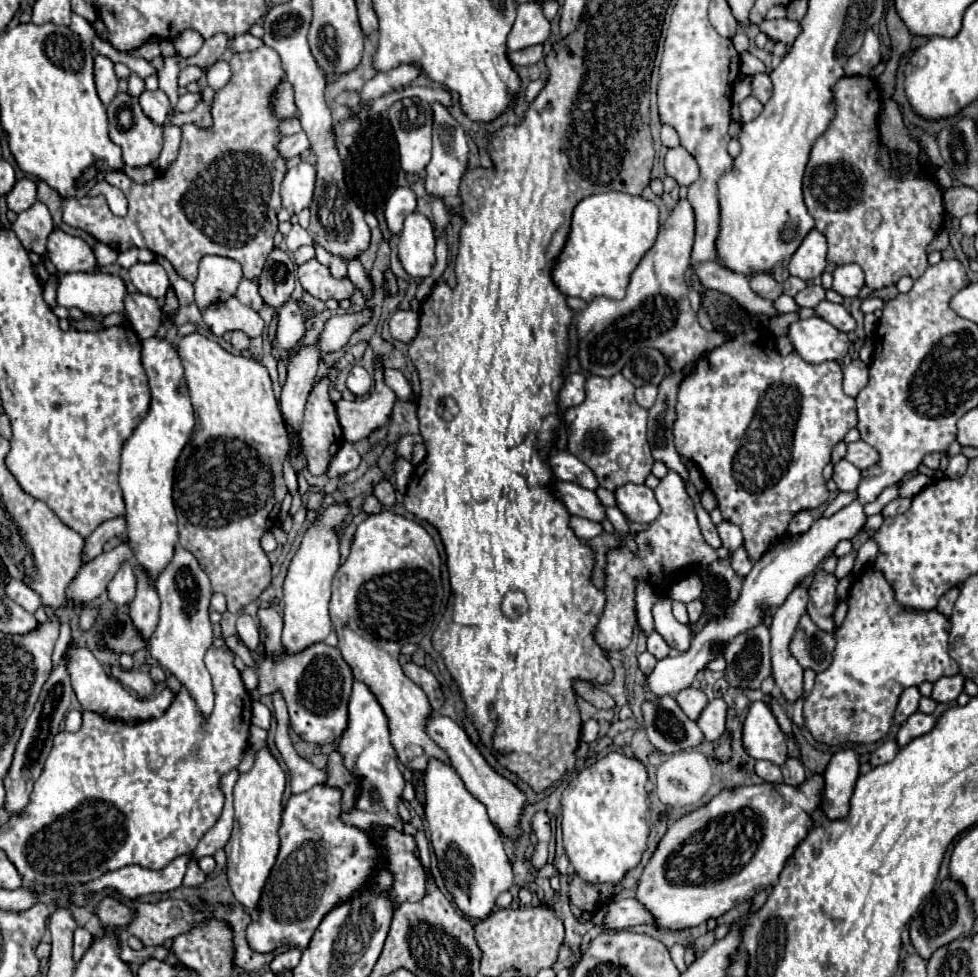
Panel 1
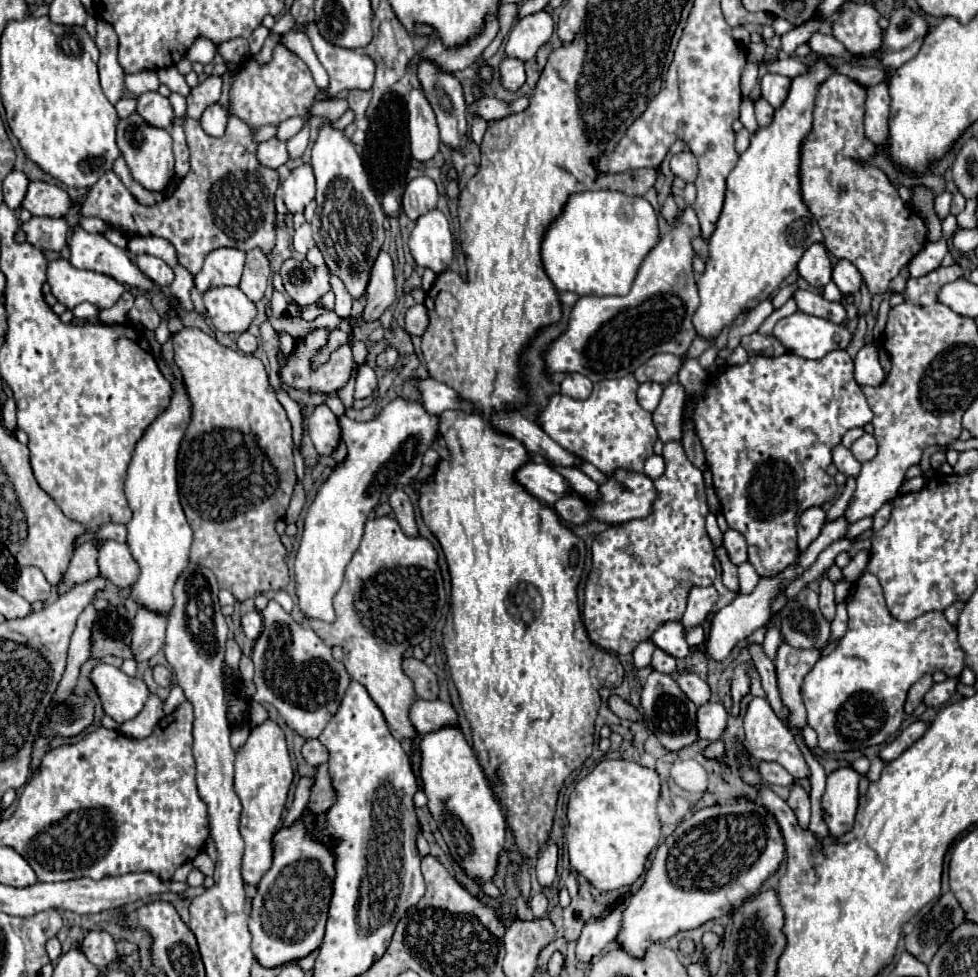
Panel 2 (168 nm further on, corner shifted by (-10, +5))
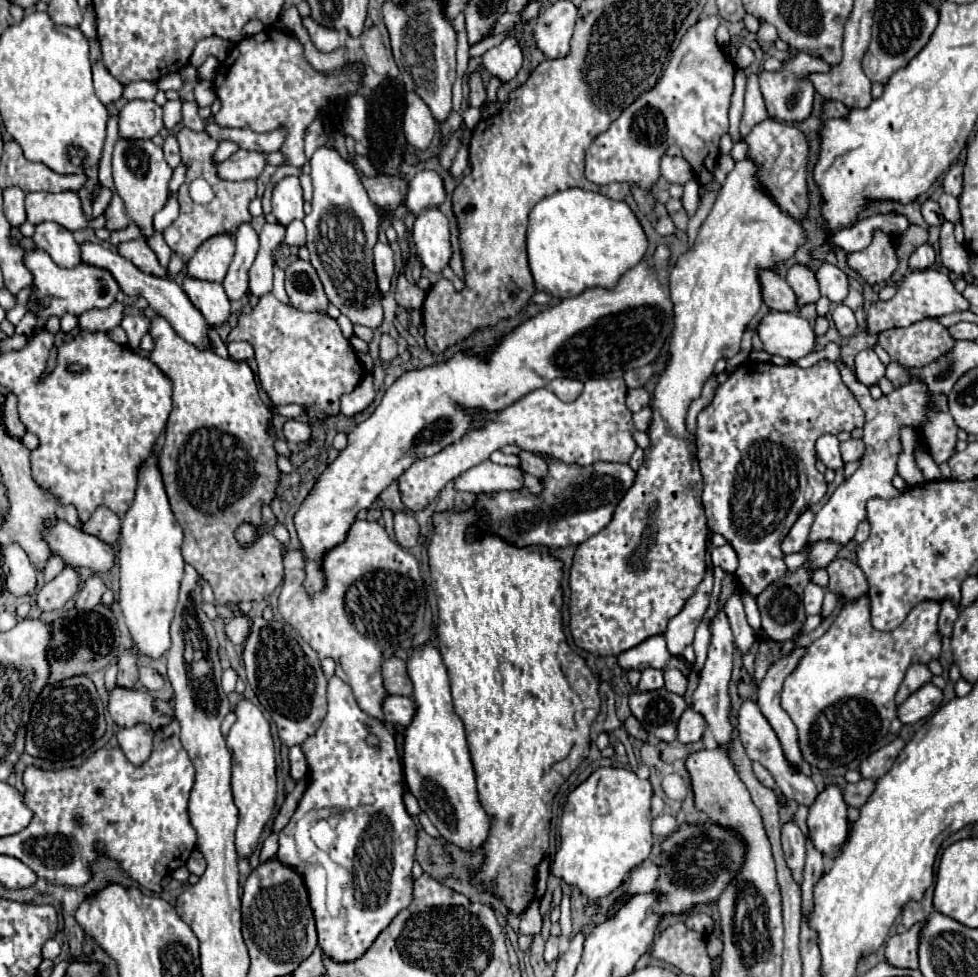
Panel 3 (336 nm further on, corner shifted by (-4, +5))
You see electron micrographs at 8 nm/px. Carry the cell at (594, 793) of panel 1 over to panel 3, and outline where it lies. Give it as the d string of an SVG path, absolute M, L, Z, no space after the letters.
M599 767L575 787L561 817L561 847L551 861L551 871L565 883L579 887L589 899L599 899L617 889L625 875L651 853L651 783L621 767Z

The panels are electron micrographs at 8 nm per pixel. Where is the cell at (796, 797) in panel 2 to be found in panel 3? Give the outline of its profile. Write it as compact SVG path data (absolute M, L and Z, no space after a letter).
M789 821L781 827L781 841L787 865L793 871L795 881L801 883L801 873L805 865L805 837L795 821Z

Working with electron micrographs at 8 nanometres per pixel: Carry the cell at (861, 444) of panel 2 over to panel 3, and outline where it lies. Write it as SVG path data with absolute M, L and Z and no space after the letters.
M849 439L841 443L841 457L845 463L849 461L859 461L865 453L865 443L863 439Z

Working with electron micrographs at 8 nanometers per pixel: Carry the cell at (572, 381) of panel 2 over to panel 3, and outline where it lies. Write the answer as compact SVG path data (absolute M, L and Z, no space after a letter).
M553 379L547 389L555 393L561 401L575 401L583 391L583 383L577 379Z

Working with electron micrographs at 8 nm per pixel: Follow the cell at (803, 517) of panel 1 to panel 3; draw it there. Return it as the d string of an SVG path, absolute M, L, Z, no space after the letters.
M807 509L805 513L799 515L799 519L795 521L795 525L791 527L789 535L783 539L781 543L781 549L783 553L795 553L795 551L801 551L805 549L807 545L807 535L811 531L811 523L815 519L815 513L811 509Z

